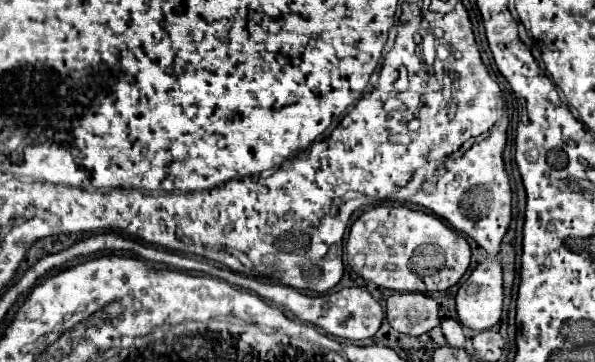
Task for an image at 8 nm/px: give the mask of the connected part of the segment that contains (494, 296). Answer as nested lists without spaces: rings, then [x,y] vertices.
[[[480,263],[456,293],[456,313],[464,327],[486,331],[500,321],[502,313],[502,267]]]

